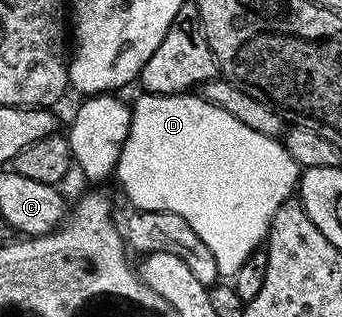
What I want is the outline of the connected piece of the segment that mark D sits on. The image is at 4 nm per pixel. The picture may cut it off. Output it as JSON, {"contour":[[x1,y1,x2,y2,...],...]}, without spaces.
{"contour":[[156,93,139,95,131,109,129,155,130,151,131,173,121,174,119,181,123,184,123,191,128,199,135,204,134,208,139,211,165,211,173,215,181,215,181,219,185,219,185,223,189,223,189,227,193,227,193,231,197,231,201,243,205,243,205,247,209,247,209,255,213,255,213,259,217,259,219,272,227,279,234,278,238,269,251,257,251,254,264,244,277,207,281,207,281,203,288,201,296,192,301,176,298,163,289,155,286,144,282,140,266,137,253,131,253,127,245,127,245,123,237,123,237,119,233,119,233,115,229,115,229,111,221,111,221,107,213,107,213,103,209,103,201,95,176,95,174,97]]}

